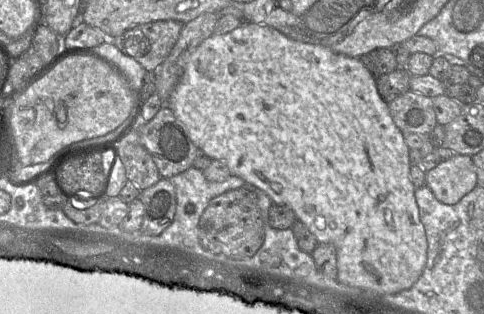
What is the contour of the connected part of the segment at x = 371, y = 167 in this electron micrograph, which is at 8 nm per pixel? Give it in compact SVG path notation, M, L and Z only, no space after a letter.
M243 22L227 34L212 34L196 47L166 105L170 106L176 118L187 128L190 139L198 149L212 159L224 161L232 175L263 190L274 204L288 205L319 243L335 246L339 282L381 294L397 294L412 287L418 280L426 265L428 243L415 199L416 188L410 180L410 149L392 119L388 103L378 92L376 76L359 58L334 52L322 45L291 39L267 25Z

